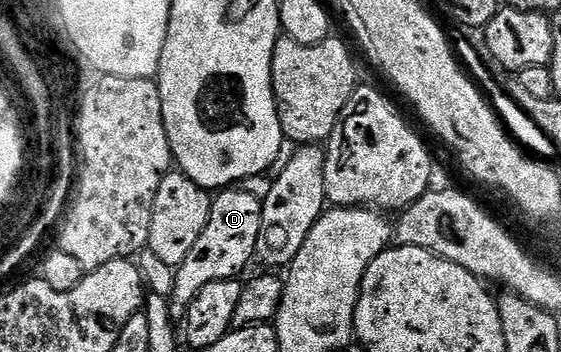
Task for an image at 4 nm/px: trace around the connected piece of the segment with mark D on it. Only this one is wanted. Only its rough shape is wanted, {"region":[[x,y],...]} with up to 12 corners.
{"region":[[223,189],[188,260],[175,307],[242,276],[262,242],[262,198]]}

